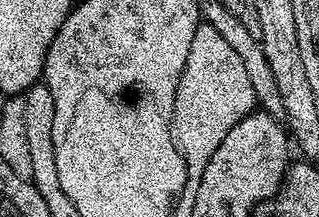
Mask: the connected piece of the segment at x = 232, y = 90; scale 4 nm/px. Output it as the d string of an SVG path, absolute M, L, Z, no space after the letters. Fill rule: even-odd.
M204 22L198 23L195 38L191 38L191 54L187 54L187 66L181 75L177 101L173 107L175 128L183 137L185 159L194 177L201 177L209 165L211 154L219 150L223 138L227 138L233 127L257 107L255 90L247 78L243 58L235 54L234 47L218 30Z

